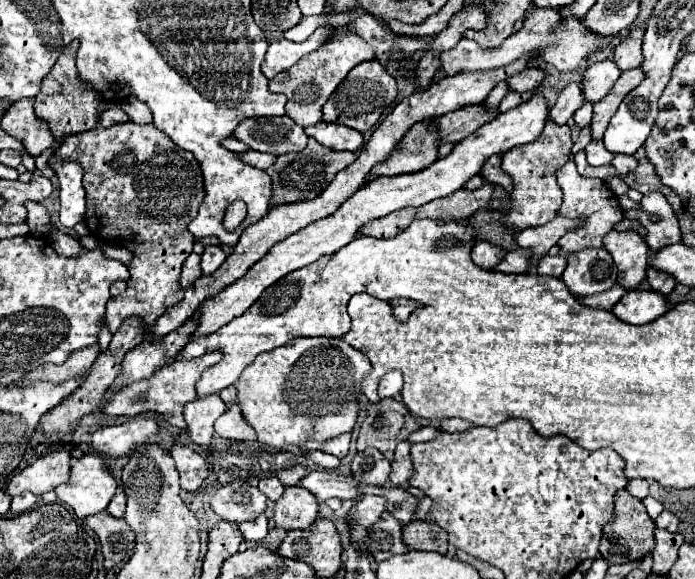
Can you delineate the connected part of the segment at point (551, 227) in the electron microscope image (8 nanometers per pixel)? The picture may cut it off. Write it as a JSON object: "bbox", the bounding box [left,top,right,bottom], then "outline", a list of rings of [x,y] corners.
{"bbox":[515,214,585,256],"outline":[[[561,214],[555,216],[555,220],[551,220],[549,224],[543,226],[531,226],[525,228],[521,232],[517,232],[515,240],[517,244],[523,248],[533,248],[533,256],[545,256],[549,252],[551,246],[555,246],[559,242],[559,238],[563,234],[567,234],[573,228],[583,226],[585,218],[565,218]]]}

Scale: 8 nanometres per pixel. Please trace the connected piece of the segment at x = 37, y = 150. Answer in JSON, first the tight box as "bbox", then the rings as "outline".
{"bbox":[1,98,55,156],"outline":[[[23,98],[13,102],[1,118],[1,128],[13,138],[21,140],[31,156],[39,156],[53,146],[55,136],[51,134],[49,124],[45,120],[37,120],[33,106],[35,98]]]}

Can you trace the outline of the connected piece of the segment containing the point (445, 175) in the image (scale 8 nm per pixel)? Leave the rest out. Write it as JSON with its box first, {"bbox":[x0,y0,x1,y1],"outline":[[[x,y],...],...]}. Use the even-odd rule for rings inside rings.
{"bbox":[189,92,547,340],"outline":[[[537,92],[531,100],[527,100],[525,104],[517,106],[515,110],[503,112],[499,114],[493,122],[483,124],[481,128],[477,128],[473,134],[469,134],[465,140],[457,142],[453,152],[445,158],[439,158],[437,162],[433,162],[429,168],[413,172],[413,174],[399,174],[399,176],[381,176],[375,178],[373,182],[365,184],[361,190],[357,190],[351,198],[347,198],[339,210],[331,216],[319,218],[311,224],[307,224],[305,228],[301,228],[299,232],[291,234],[289,238],[277,242],[257,264],[253,264],[249,268],[249,272],[235,280],[233,284],[229,284],[227,288],[223,288],[217,296],[207,298],[197,312],[191,316],[191,320],[197,320],[197,328],[195,332],[189,336],[189,340],[197,340],[201,336],[213,334],[217,332],[223,324],[231,322],[233,318],[241,316],[249,306],[253,306],[257,302],[257,298],[263,294],[265,288],[269,288],[271,284],[275,284],[277,280],[281,280],[285,274],[299,270],[315,260],[319,260],[325,254],[335,254],[339,248],[347,246],[357,234],[361,234],[361,228],[377,218],[383,218],[395,210],[401,210],[405,206],[423,206],[431,200],[437,198],[445,198],[449,194],[453,194],[455,190],[463,188],[465,182],[469,178],[473,178],[481,166],[491,158],[491,156],[501,156],[507,150],[533,142],[539,138],[539,134],[543,132],[543,126],[547,122],[547,102],[545,98]]]}

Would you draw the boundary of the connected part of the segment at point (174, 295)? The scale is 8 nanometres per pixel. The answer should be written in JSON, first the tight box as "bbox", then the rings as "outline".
{"bbox":[53,120,205,332],"outline":[[[131,120],[123,124],[113,124],[111,128],[97,126],[93,130],[67,136],[53,156],[59,160],[75,160],[83,166],[87,202],[85,224],[91,236],[107,244],[111,244],[109,240],[125,240],[127,248],[135,254],[133,260],[127,264],[131,272],[131,278],[127,282],[129,288],[121,296],[107,302],[107,328],[111,332],[117,332],[119,326],[131,316],[137,316],[143,326],[149,328],[165,312],[167,306],[173,306],[183,296],[179,274],[183,260],[193,252],[195,244],[195,238],[187,232],[187,224],[189,220],[193,220],[193,216],[197,216],[197,210],[205,196],[203,176],[197,160],[191,156],[191,152],[181,150],[165,132],[157,130],[153,124],[135,124]]]}

